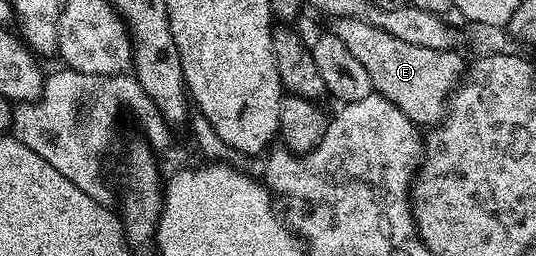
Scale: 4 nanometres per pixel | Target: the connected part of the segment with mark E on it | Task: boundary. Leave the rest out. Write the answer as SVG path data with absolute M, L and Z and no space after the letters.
M336 19L333 26L333 34L341 37L349 53L369 69L371 89L376 96L388 99L402 118L413 121L420 129L434 128L443 120L447 101L465 75L465 62L458 50L421 49L421 45L401 41L393 33L385 33L385 29L360 19Z

